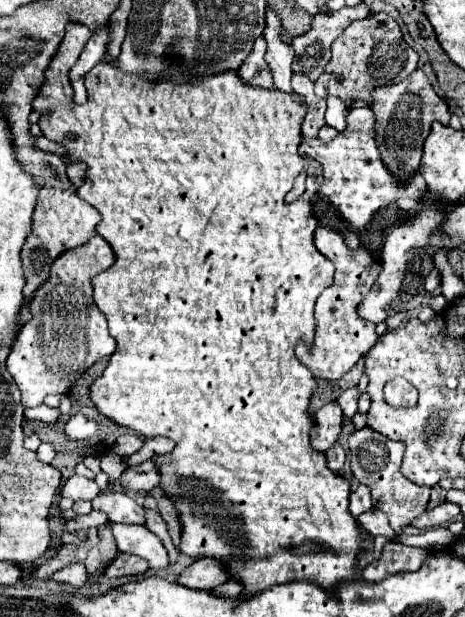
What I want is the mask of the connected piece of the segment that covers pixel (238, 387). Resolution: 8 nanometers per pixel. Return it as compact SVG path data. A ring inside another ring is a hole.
M67 23L67 35L57 47L57 53L53 55L49 67L45 69L45 81L31 101L33 111L39 113L37 125L41 127L41 133L63 145L67 149L65 155L59 159L65 163L85 163L87 165L87 177L79 187L75 187L75 193L81 195L87 203L91 203L101 213L101 223L97 227L97 233L111 245L115 253L115 263L95 275L93 289L95 289L95 305L105 315L109 323L109 333L113 339L117 339L117 349L109 357L107 369L93 381L91 385L91 399L101 415L115 421L117 425L129 427L137 431L143 439L151 437L169 437L175 441L175 449L165 455L155 455L153 461L159 467L161 481L159 487L163 493L171 499L179 513L181 521L181 545L179 551L193 559L219 559L225 567L225 571L231 575L231 579L239 581L243 585L243 591L239 599L255 597L259 591L265 591L273 585L281 583L293 583L293 581L309 581L315 585L325 587L325 591L335 591L335 587L343 581L355 581L361 573L359 567L359 555L365 545L365 533L359 527L357 519L349 513L349 495L351 495L351 483L333 473L327 467L327 459L321 451L313 449L311 445L311 433L317 427L315 417L309 413L311 399L317 391L317 381L309 373L305 365L299 363L295 357L295 345L301 341L307 347L313 343L315 333L315 301L319 293L331 285L333 277L333 263L325 259L313 245L313 233L315 233L315 217L311 211L311 197L317 191L317 181L309 173L309 161L299 155L299 145L303 141L301 137L301 119L305 115L305 109L301 107L301 99L297 93L285 93L277 91L277 87L265 89L245 83L237 71L221 71L215 75L189 75L187 67L177 57L165 57L167 73L157 79L147 79L141 75L125 75L119 71L117 63L101 61L95 65L87 75L87 101L83 105L75 103L73 99L73 87L69 81L69 67L75 65L75 59L83 51L87 39L91 37L91 29L83 27L81 23ZM299 173L305 173L305 191L289 199L289 193L293 191L295 179ZM305 541L325 545L329 549L313 551L313 553L295 553L299 545Z

